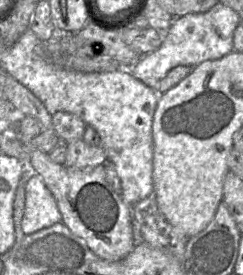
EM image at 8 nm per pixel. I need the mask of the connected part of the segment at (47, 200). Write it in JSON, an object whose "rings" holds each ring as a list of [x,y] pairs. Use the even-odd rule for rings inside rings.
{"rings":[[[39,174],[33,175],[25,186],[25,208],[21,229],[25,235],[62,222],[61,213],[51,191]]]}

